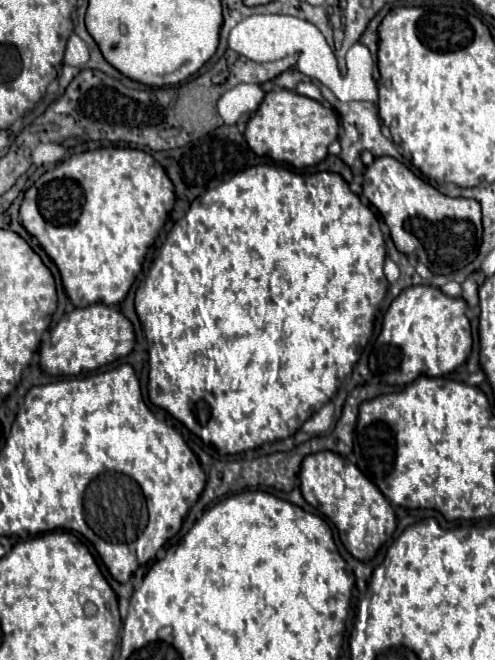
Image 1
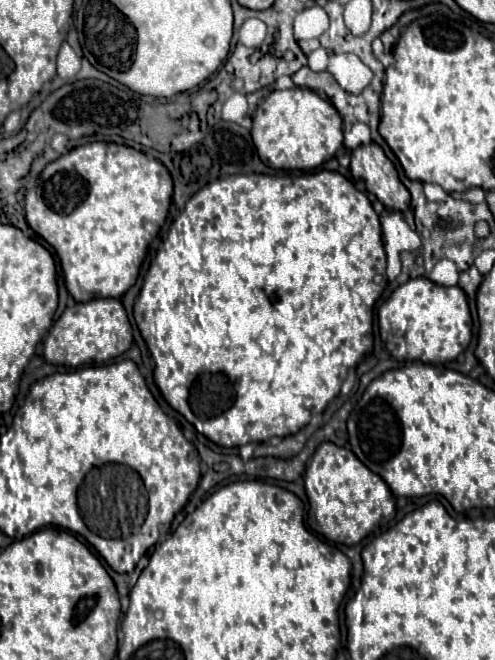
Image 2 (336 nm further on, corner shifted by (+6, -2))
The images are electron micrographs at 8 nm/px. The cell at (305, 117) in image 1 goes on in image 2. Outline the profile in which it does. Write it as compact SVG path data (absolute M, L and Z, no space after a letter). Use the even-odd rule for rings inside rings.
M290 88L290 90L274 90L254 112L252 116L252 142L258 150L260 160L274 168L274 170L314 170L326 160L334 156L334 152L342 146L342 118L336 112L336 108L318 98L312 90L308 88Z

